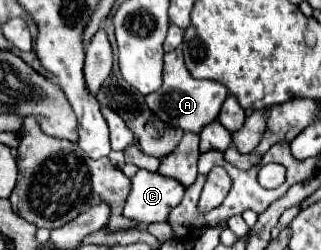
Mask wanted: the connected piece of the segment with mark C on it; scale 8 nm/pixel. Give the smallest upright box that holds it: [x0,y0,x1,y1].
[124,169,184,227]

